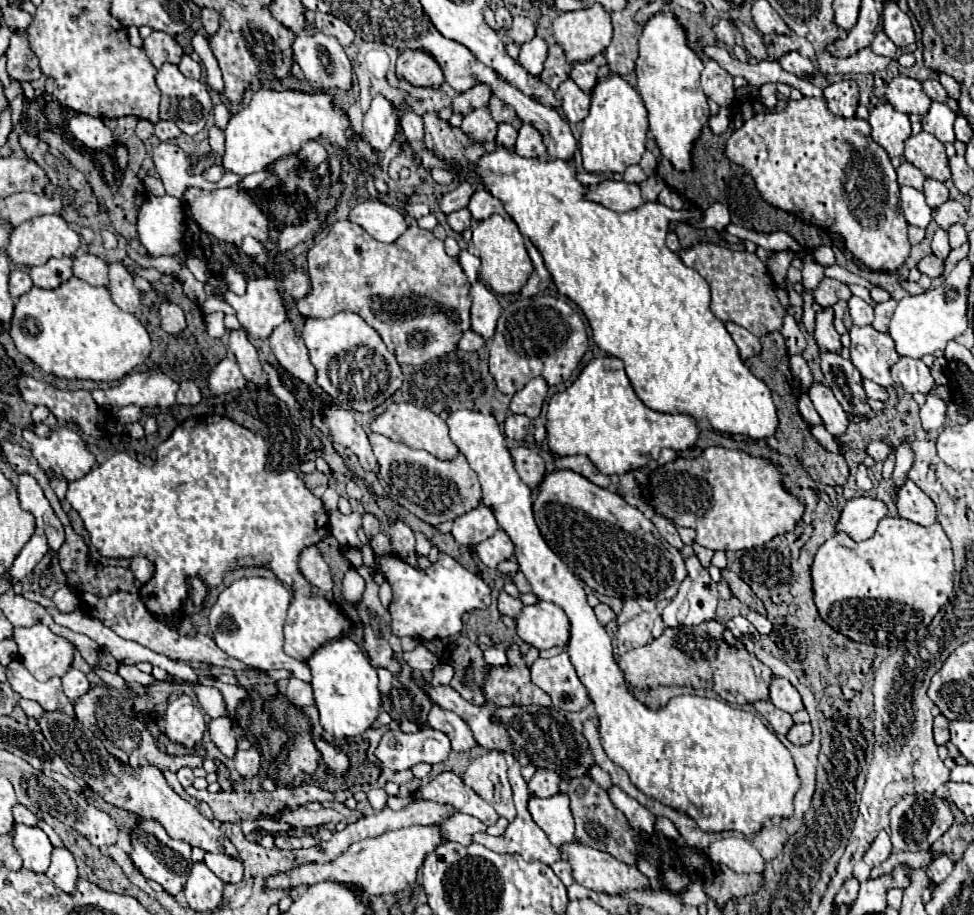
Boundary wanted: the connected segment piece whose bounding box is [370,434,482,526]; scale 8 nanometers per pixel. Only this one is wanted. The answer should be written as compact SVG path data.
M370 434L370 444L378 458L380 476L390 486L390 498L420 520L438 526L480 506L480 482L462 452L452 460L438 460L426 450L412 450L410 446L394 442L382 434Z

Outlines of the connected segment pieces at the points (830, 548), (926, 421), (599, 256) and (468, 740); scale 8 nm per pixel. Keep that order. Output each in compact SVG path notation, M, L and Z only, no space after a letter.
M886 516L870 540L854 542L848 534L838 532L820 546L812 564L814 602L820 616L834 630L840 630L854 642L898 648L898 642L904 644L912 640L918 630L924 630L950 600L954 592L954 572L952 546L938 522L932 526L920 526L900 516Z
M928 394L926 404L920 408L922 426L926 430L938 430L946 420L946 412L948 412L948 402L934 394Z
M496 144L492 152L480 156L476 164L470 164L470 170L480 178L478 188L498 198L518 228L524 230L522 234L540 250L558 292L582 308L596 344L624 362L634 392L648 408L656 412L688 414L694 420L708 418L714 430L744 434L752 440L774 434L778 418L772 394L768 386L744 366L732 336L710 312L708 282L696 270L684 266L678 254L664 244L671 221L702 221L698 208L672 210L660 202L646 202L636 210L618 214L598 202L584 200L588 186L578 182L572 160L524 158L518 156L514 148L500 144Z
M432 706L432 710L428 712L428 726L442 730L450 738L452 748L458 752L470 750L476 744L472 730L466 726L466 722L460 716L448 710L442 710L440 706Z

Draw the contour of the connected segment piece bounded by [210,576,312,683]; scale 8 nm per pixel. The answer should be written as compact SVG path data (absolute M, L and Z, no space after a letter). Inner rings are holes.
M252 576L232 582L228 588L220 592L216 604L210 610L210 630L216 644L230 658L240 660L250 668L258 668L258 670L286 668L292 670L294 677L310 683L312 674L307 663L288 656L282 650L284 644L282 626L292 598L294 592L286 588L278 578Z

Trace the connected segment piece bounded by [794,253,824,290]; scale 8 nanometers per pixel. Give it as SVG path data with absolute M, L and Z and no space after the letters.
M794 253L794 256L803 262L802 284L806 289L815 289L824 276L824 267L814 259L808 259L802 254Z

